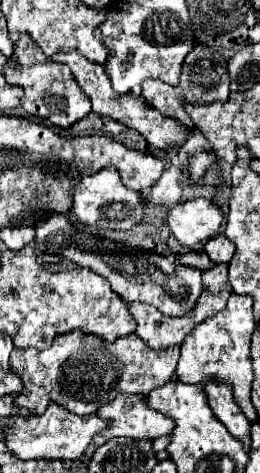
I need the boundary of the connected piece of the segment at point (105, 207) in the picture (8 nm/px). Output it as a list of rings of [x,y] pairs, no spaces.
[[[109,165],[91,177],[83,177],[83,181],[75,185],[71,211],[85,225],[93,225],[99,229],[131,229],[135,223],[141,223],[143,219],[141,201],[143,193],[127,189],[119,179],[117,169]]]

